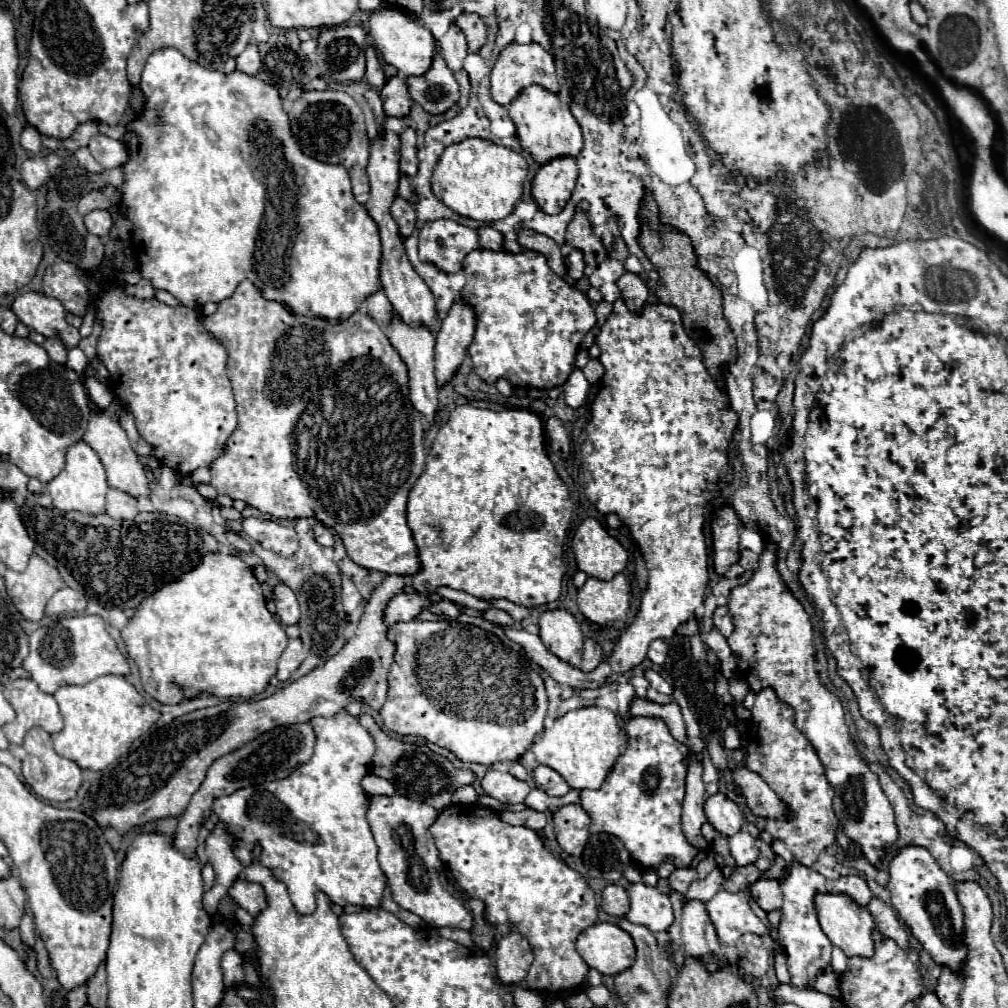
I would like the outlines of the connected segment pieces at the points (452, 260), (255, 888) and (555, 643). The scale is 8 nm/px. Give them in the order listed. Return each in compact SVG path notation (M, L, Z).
M437 219L437 221L425 223L419 231L419 259L423 259L423 263L435 263L435 267L447 273L461 271L463 259L475 249L481 249L477 231L471 227L459 225L451 219Z
M235 879L233 885L229 887L229 895L243 907L247 909L251 915L257 915L265 905L265 891L261 885L257 883L249 883L243 879Z
M553 609L543 611L539 617L539 637L543 639L543 645L557 655L559 659L579 665L581 661L581 649L583 649L583 631L581 625L575 621L575 617L565 609Z

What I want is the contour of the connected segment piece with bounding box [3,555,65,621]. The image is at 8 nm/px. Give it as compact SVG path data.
M31 555L25 571L5 571L7 595L21 615L29 621L39 621L45 615L45 605L63 585L57 567L49 565L43 557Z

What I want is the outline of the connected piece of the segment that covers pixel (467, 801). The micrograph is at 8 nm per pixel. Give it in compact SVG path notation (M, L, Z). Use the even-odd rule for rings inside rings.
M459 787L455 793L453 793L453 803L455 805L471 805L477 801L477 793L473 787Z

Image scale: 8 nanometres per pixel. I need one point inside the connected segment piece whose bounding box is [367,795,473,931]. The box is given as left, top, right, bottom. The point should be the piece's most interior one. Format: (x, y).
(407, 855)

